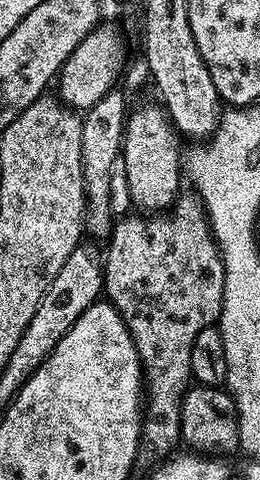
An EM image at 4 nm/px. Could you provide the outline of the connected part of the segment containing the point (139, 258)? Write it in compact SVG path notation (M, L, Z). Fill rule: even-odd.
M188 193L189 195L182 194L180 198L178 198L177 202L173 204L172 207L169 208L168 211L164 213L154 214L152 217L142 217L140 214L133 213L133 216L130 219L121 219L118 218L113 225L113 231L110 233L107 246L109 246L109 252L106 253L105 259L103 255L103 291L107 296L108 302L112 303L113 308L117 310L119 313L119 317L123 320L123 322L127 325L127 329L131 333L131 337L133 338L133 344L135 345L135 349L137 350L137 356L139 357L139 361L141 362L141 373L143 376L143 391L147 396L147 406L143 411L143 422L141 425L141 442L143 444L144 450L149 450L153 455L165 455L168 456L170 453L168 451L173 451L176 447L179 447L181 443L181 402L183 401L183 397L185 392L191 387L191 341L195 341L195 337L199 337L199 333L202 331L204 327L214 326L221 318L221 306L223 305L223 281L225 280L225 266L223 265L223 261L221 260L221 251L217 247L217 242L213 239L213 231L209 228L209 215L205 212L205 206L201 204L201 200L197 198L196 194Z

